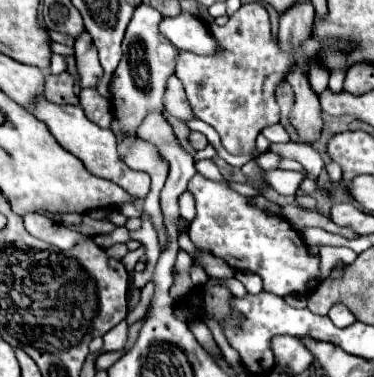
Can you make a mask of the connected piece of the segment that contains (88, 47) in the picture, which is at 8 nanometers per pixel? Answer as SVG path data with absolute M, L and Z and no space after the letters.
M83 31L75 39L75 59L77 59L77 69L81 75L81 87L95 87L99 77L103 75L103 69L97 59L97 49L87 31Z

